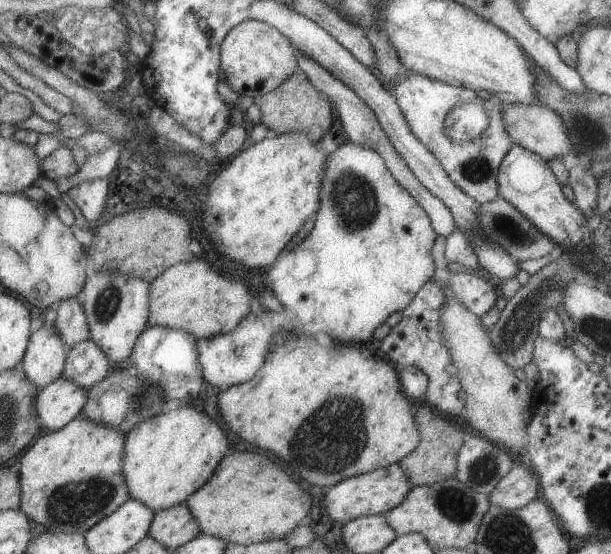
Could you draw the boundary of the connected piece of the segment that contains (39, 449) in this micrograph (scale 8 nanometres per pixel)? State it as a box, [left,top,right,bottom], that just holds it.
[16,418,130,534]

